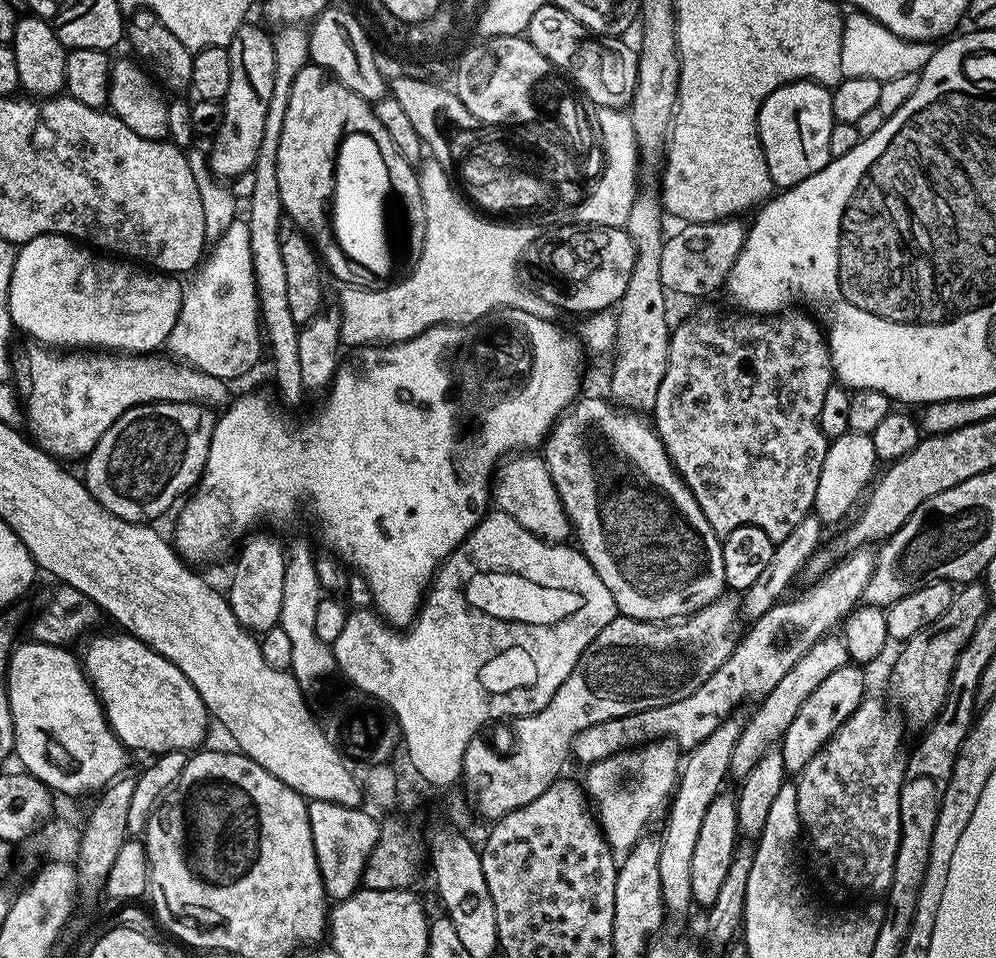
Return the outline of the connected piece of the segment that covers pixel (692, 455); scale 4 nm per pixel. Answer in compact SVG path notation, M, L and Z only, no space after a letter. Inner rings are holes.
M704 308L697 314L696 320L684 320L677 328L675 325L671 329L668 337L666 374L662 378L662 386L658 386L658 398L652 407L650 420L656 433L660 435L662 446L675 466L676 473L684 479L684 485L690 490L690 494L694 494L702 514L706 514L706 522L710 522L717 536L725 538L738 527L760 527L772 541L779 542L813 511L814 494L818 490L818 474L822 474L822 462L826 458L830 443L820 429L820 415L822 398L826 398L826 390L834 382L832 359L828 353L828 342L823 327L807 311L785 310L777 312L775 316L766 317L735 315L729 320L715 320L715 310Z

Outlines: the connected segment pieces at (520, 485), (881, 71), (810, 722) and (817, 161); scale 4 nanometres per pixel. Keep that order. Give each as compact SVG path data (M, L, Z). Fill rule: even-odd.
M525 450L509 455L499 465L494 472L494 504L499 511L510 514L518 526L549 544L565 543L573 535L572 524L562 506L562 498L558 498L554 478L550 476L543 455Z
M859 10L849 11L844 16L844 29L842 30L842 74L844 79L874 78L878 81L898 78L902 74L923 72L930 62L934 51L931 43L923 40L903 40L898 38L886 26L865 16Z
M850 662L834 670L834 674L829 674L814 689L814 694L810 694L810 698L802 702L802 710L794 714L794 722L790 722L784 739L778 745L785 773L799 774L808 765L810 758L814 758L814 754L818 754L818 750L822 750L824 743L838 731L842 722L846 722L846 718L850 718L854 710L858 710L858 706L866 698L864 672L863 667Z
M796 80L793 84L782 86L762 102L756 119L756 133L760 136L766 166L777 189L794 187L798 182L818 174L818 170L825 168L828 161L833 159L830 154L830 130L833 123L831 91L825 85L815 84L812 80Z

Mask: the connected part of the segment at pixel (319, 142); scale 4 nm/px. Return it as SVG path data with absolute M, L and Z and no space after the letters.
M309 63L298 70L290 90L290 106L286 106L286 122L282 122L282 138L278 142L278 194L282 194L284 215L293 220L299 231L307 234L318 249L323 267L328 268L344 286L357 288L377 287L378 277L364 266L352 261L333 239L330 227L330 201L335 186L336 153L346 133L369 135L384 155L391 195L400 199L404 212L412 225L408 228L408 240L416 250L424 246L424 203L420 193L417 169L398 154L398 146L390 142L386 126L378 122L376 109L369 101L358 98L346 86L327 75L317 64Z

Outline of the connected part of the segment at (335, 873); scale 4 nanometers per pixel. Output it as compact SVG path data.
M308 800L308 817L325 897L332 902L350 898L361 887L364 867L380 837L381 821L363 807L351 808L325 800Z

